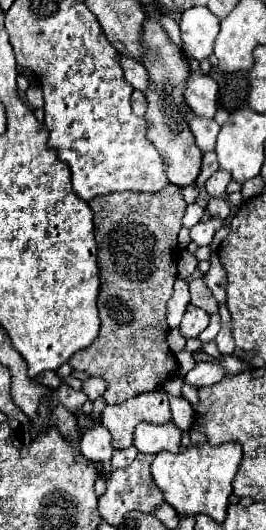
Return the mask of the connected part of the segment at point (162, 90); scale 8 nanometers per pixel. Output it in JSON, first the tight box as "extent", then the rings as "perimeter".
{"extent":[143,20,203,186],"perimeter":[[[145,20],[143,28],[143,42],[147,48],[147,58],[145,58],[145,68],[151,72],[151,80],[155,86],[147,90],[147,100],[149,100],[149,110],[145,114],[147,118],[147,138],[155,144],[159,150],[165,166],[167,166],[167,178],[175,186],[191,186],[195,184],[195,178],[201,172],[201,156],[203,152],[195,144],[195,138],[191,130],[187,130],[187,122],[183,114],[189,110],[187,104],[183,102],[183,82],[187,80],[189,62],[183,58],[183,52],[177,44],[173,44],[167,36],[167,32],[155,22],[155,20]]]}

